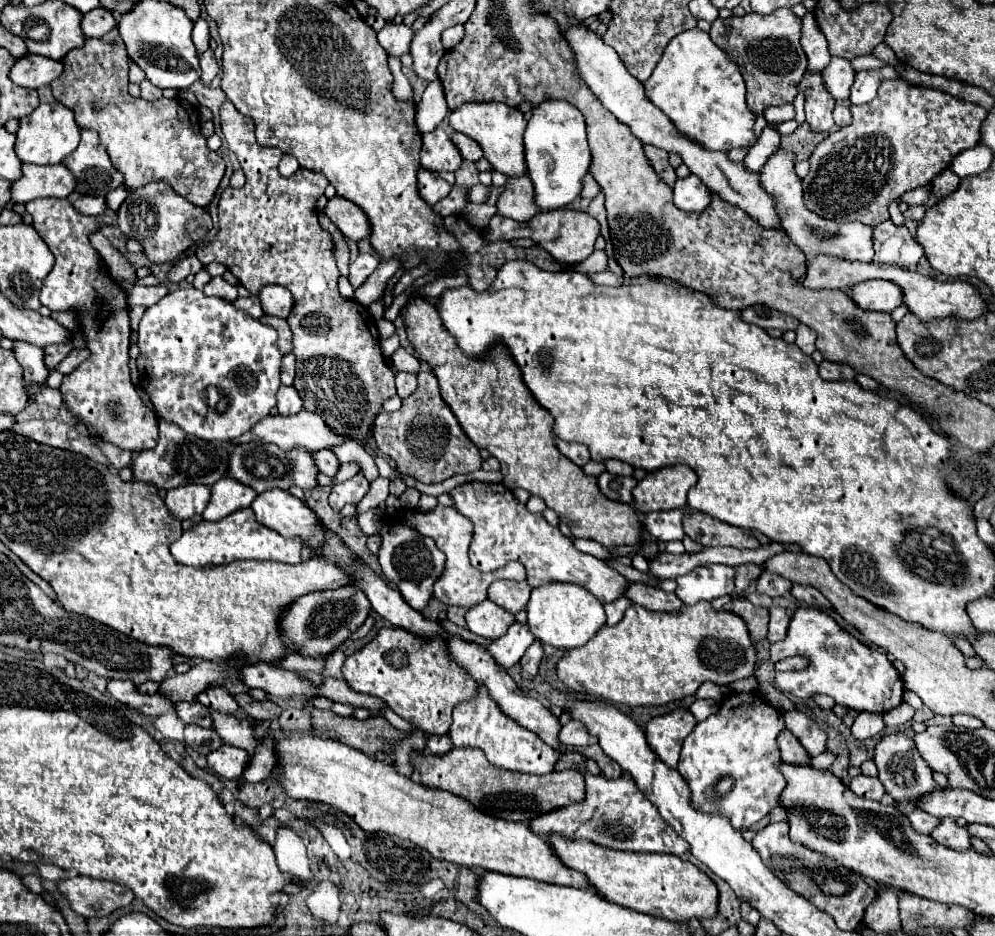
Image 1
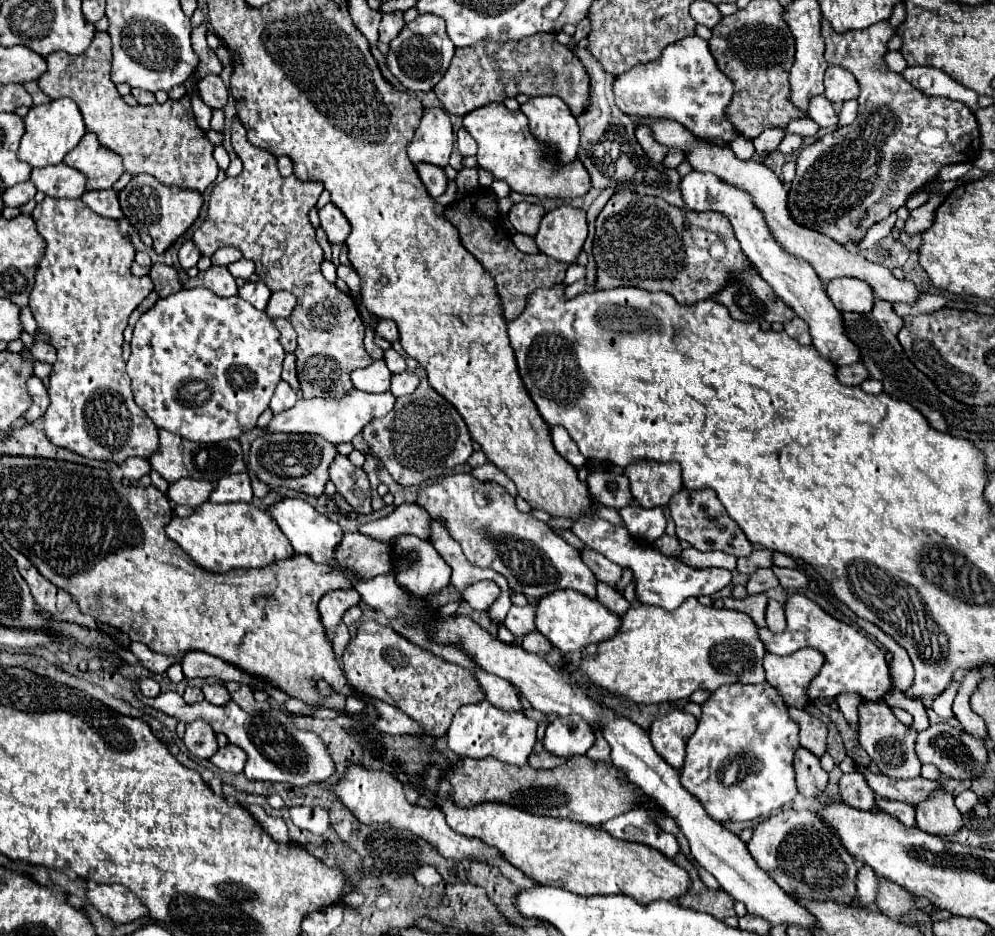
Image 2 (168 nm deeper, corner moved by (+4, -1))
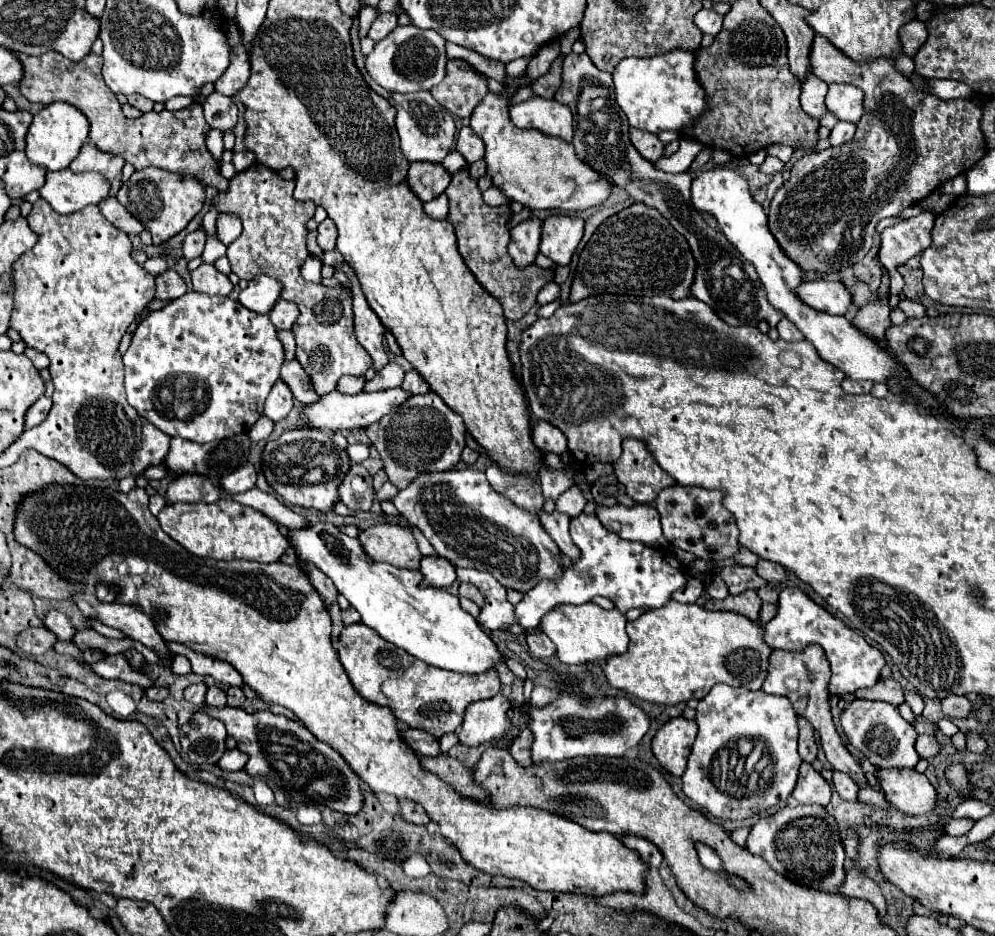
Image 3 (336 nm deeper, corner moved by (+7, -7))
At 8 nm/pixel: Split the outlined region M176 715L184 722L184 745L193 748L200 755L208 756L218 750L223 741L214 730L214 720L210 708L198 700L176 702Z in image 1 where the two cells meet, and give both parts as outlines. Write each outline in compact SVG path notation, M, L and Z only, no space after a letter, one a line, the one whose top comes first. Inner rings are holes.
M196 699L176 702L176 715L184 724L198 724L207 729L214 729L214 720L211 717L210 708L199 703Z
M186 724L184 732L184 745L203 756L210 755L210 752L218 750L223 744L214 729L207 729L198 724Z

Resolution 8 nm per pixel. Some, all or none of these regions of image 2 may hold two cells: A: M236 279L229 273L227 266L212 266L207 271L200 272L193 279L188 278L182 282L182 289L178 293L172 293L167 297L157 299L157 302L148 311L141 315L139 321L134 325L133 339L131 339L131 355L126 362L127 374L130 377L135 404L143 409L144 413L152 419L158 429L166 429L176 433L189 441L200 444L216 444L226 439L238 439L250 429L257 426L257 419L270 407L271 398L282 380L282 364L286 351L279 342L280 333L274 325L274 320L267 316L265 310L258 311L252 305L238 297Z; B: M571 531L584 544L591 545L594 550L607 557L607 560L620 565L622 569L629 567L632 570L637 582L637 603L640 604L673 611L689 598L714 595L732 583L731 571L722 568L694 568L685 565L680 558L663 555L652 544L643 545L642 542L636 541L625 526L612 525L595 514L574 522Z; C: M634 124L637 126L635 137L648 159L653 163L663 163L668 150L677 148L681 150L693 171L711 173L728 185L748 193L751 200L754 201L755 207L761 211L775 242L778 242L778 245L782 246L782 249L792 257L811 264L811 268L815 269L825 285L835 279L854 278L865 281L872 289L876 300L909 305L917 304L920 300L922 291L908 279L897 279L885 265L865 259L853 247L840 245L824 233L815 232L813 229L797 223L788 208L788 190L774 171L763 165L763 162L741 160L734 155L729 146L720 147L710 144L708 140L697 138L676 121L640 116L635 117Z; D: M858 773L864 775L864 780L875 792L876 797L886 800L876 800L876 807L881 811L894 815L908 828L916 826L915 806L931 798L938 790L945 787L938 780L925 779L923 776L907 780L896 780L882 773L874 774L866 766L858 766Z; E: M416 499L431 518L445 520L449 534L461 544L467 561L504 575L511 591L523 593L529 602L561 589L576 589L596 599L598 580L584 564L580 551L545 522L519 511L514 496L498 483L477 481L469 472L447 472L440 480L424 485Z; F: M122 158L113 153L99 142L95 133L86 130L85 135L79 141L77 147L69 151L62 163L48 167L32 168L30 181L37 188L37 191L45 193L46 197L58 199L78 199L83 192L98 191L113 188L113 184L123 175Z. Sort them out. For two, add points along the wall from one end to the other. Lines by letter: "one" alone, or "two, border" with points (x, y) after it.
A: two, border (182, 288), (188, 289), (194, 286), (205, 286), (221, 296), (237, 296)
B: one
C: two, border (637, 127), (644, 125), (650, 134), (668, 149)
D: two, border (886, 800), (905, 802), (914, 806)
E: one
F: two, border (62, 163), (65, 162), (72, 168), (77, 168), (85, 176), (84, 188), (86, 190)

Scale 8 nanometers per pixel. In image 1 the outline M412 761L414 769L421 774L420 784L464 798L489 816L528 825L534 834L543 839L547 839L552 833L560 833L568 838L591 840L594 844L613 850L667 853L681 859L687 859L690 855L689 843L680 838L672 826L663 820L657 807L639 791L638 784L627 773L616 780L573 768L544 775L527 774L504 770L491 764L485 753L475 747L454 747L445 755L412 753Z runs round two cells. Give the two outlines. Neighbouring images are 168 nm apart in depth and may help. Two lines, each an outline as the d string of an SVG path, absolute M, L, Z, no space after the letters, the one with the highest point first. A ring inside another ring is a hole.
M454 747L445 755L412 753L412 761L414 769L421 774L420 784L428 788L447 791L454 796L464 798L475 805L475 808L479 811L487 813L489 816L523 823L524 825L529 825L531 820L537 818L537 816L559 810L559 808L569 806L569 804L581 802L586 798L586 785L583 771L568 768L567 770L553 771L544 775L534 775L504 770L491 764L480 748Z
M583 771L586 785L585 800L569 804L548 814L537 816L528 827L534 834L547 839L552 833L560 833L578 840L591 840L601 847L630 852L667 853L681 859L690 855L689 843L663 820L657 807L651 803L631 776L623 773L616 780Z

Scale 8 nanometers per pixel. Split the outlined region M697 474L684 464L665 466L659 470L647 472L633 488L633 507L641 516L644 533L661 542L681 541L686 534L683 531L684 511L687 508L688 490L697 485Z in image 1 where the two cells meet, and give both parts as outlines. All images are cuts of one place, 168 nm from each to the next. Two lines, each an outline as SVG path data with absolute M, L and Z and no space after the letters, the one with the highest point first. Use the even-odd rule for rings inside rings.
M684 464L647 472L633 488L633 507L640 516L653 511L685 509L688 490L697 485L697 474Z
M685 509L647 512L640 522L644 533L661 542L681 541L686 534L683 531Z

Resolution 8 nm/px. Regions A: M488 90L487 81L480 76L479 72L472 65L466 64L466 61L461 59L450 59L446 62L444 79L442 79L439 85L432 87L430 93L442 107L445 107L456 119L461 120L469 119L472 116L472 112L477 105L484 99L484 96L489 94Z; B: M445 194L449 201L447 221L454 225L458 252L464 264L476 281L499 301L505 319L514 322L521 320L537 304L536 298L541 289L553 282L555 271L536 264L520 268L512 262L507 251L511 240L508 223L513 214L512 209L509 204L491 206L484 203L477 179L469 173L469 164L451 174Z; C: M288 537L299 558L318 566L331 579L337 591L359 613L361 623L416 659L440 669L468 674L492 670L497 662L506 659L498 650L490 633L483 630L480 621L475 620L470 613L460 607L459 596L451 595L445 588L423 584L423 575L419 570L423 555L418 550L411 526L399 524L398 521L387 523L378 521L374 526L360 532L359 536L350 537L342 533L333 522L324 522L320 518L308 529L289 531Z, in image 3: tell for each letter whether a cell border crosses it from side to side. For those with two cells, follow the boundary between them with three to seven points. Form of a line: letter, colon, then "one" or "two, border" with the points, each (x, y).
A: one
B: one
C: two, border (359, 536), (363, 550), (369, 558), (378, 562), (388, 562), (396, 567), (418, 570)

